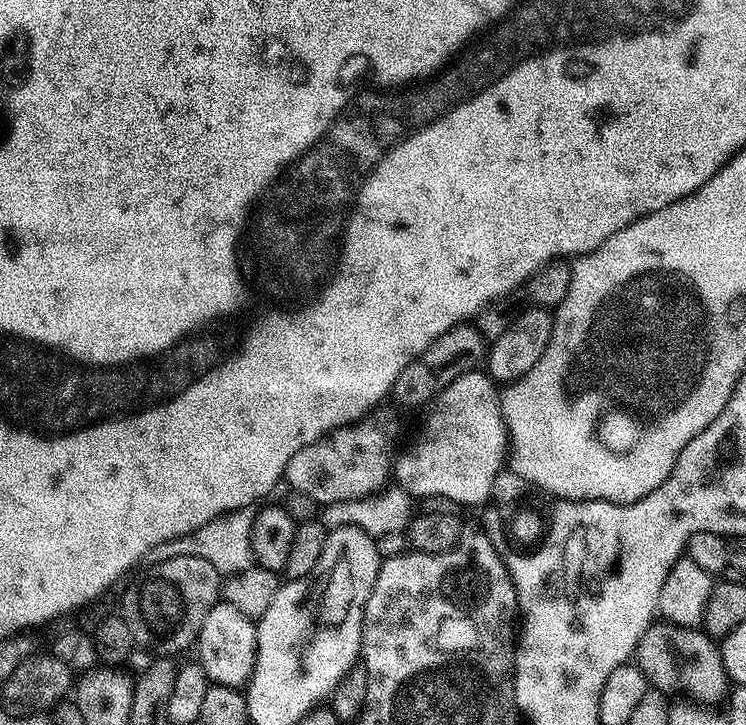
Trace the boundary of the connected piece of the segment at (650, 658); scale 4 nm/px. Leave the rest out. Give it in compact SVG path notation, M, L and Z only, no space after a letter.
M654 622L642 634L634 653L634 660L644 672L649 685L660 689L665 694L686 690L690 692L688 694L691 697L706 704L715 704L714 702L720 699L723 701L729 695L730 681L720 657L717 641L699 627L680 628L678 625L667 622Z

